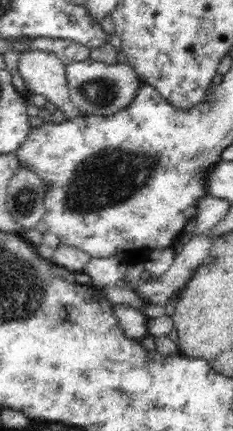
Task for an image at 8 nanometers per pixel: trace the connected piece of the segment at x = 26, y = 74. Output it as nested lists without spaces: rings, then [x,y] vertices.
[[[41,51],[20,53],[17,70],[28,92],[43,95],[63,111],[65,119],[75,119],[80,111],[69,96],[66,64],[57,55]]]

